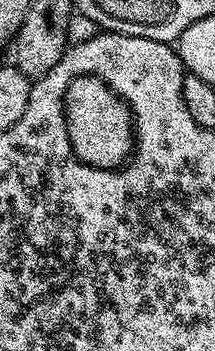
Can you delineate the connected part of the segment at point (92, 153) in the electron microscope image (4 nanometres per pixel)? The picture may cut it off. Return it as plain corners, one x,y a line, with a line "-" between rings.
87,75
78,77
66,88
66,127
68,139
74,156
85,165
97,169
117,169
126,164
133,154
136,144
136,122
130,112
130,106
102,80
101,77

